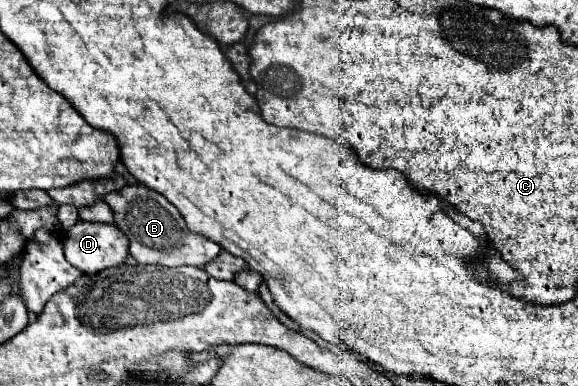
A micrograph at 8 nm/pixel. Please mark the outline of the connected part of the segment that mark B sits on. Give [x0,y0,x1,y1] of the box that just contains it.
[104,186,220,266]

